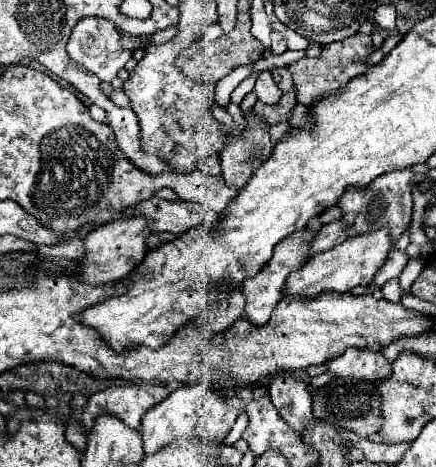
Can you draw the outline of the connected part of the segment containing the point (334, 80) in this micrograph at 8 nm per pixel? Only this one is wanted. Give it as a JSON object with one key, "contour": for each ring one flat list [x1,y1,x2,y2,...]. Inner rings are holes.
{"contour":[[354,34,348,40,328,44,318,58,302,58,302,60,294,62,290,66,290,72,292,72,292,78,294,78,294,86,298,88,298,100,308,108,314,106,326,94,342,88,350,78,354,78,358,74,364,74,370,66,364,64,364,62,356,62,354,58,364,58,364,56,370,56,370,54,372,54,372,38,364,36,364,34],[328,88,334,88,334,90,328,90]]}

